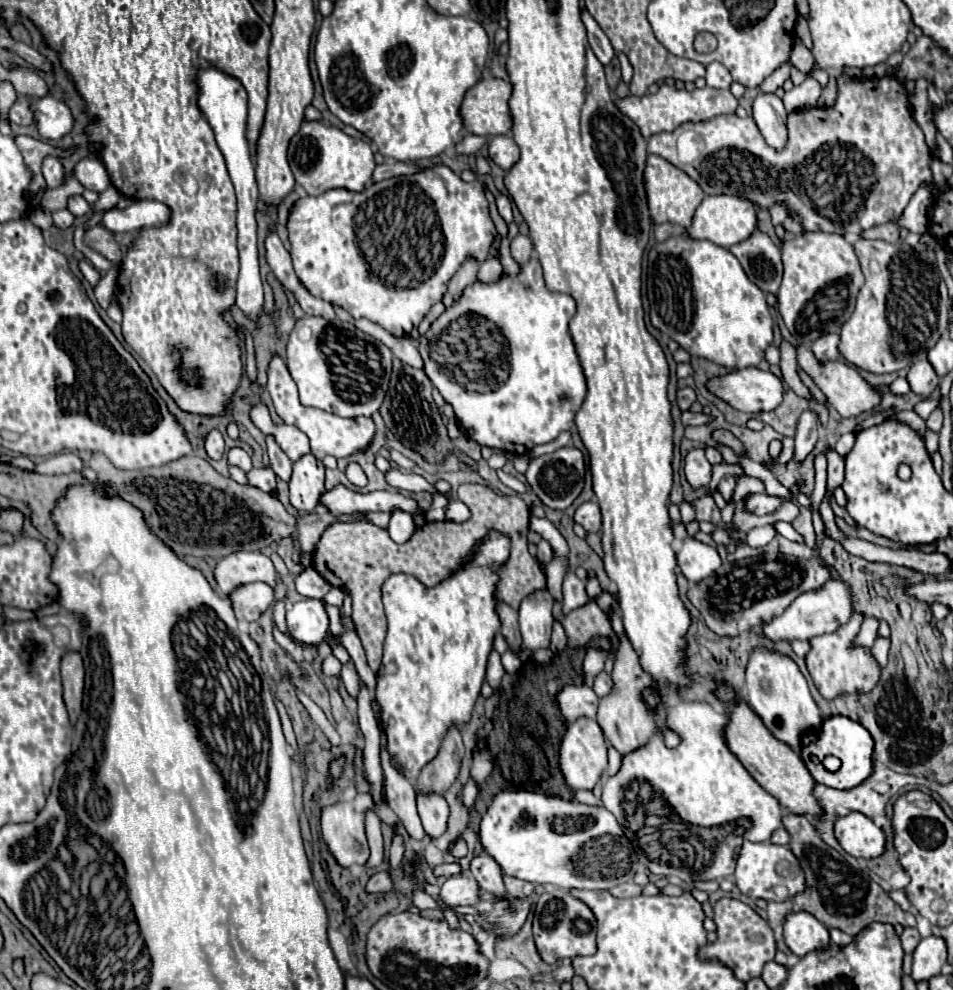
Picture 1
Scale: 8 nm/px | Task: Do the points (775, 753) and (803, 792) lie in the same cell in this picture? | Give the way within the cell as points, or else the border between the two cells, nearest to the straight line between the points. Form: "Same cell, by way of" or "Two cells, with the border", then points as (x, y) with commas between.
Same cell, by way of (797, 768)

